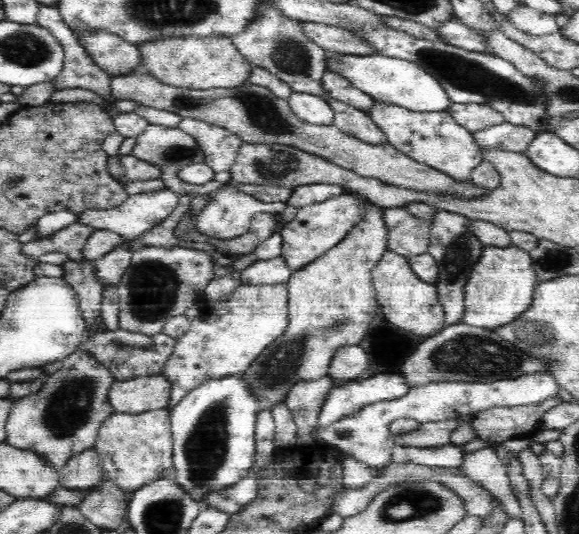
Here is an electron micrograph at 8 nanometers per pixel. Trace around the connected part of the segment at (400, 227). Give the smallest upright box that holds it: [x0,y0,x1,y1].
[385,208,429,256]

